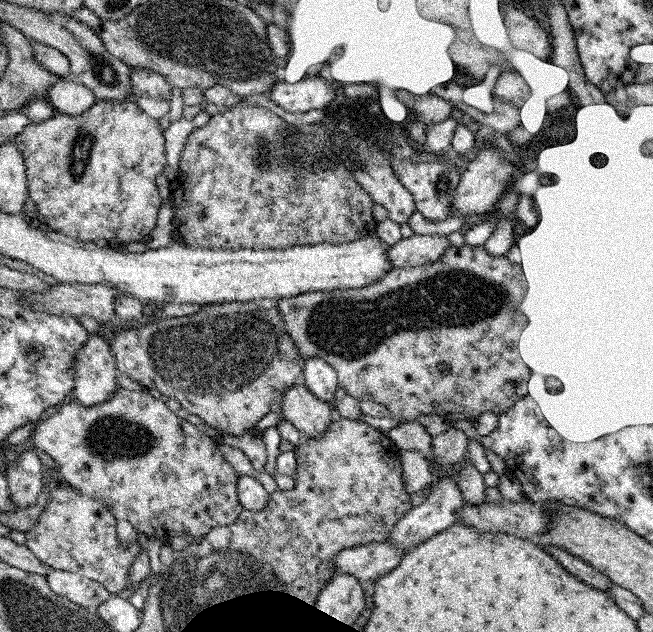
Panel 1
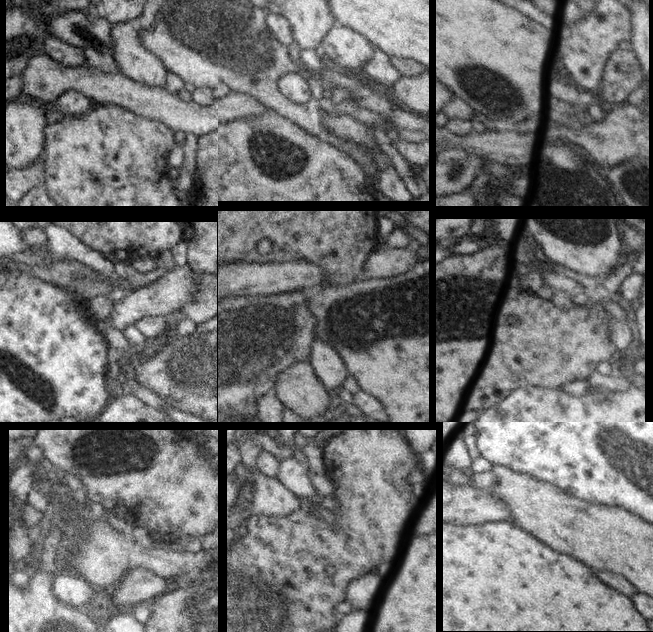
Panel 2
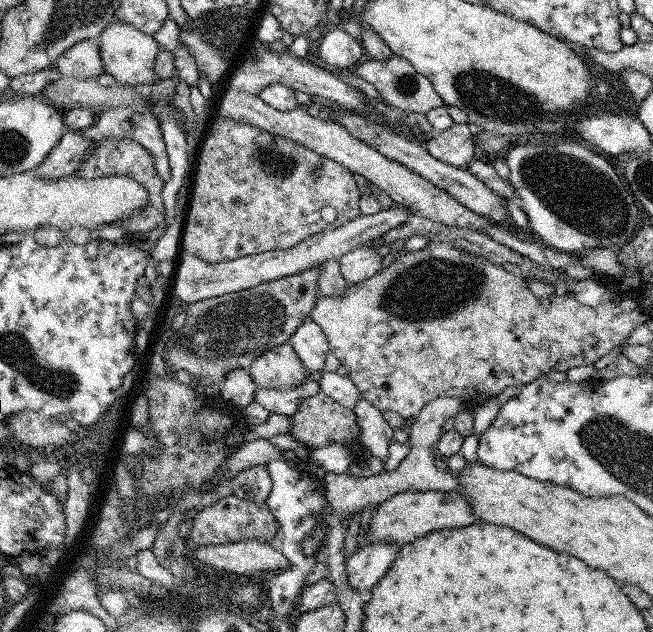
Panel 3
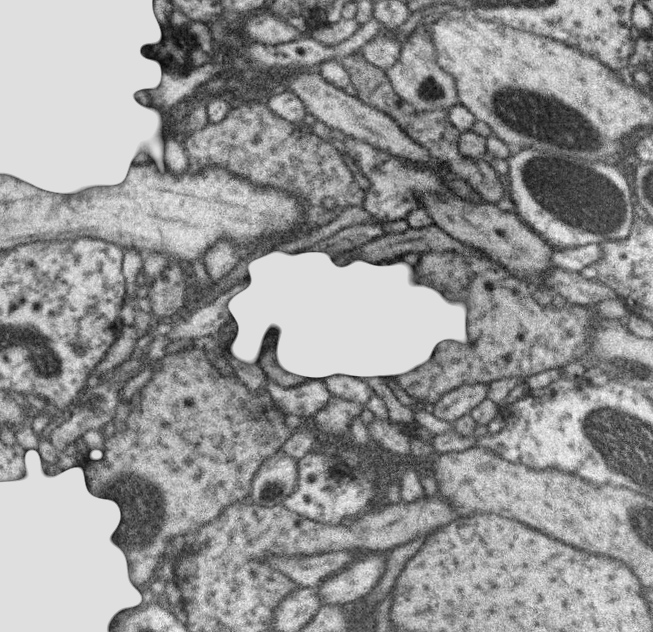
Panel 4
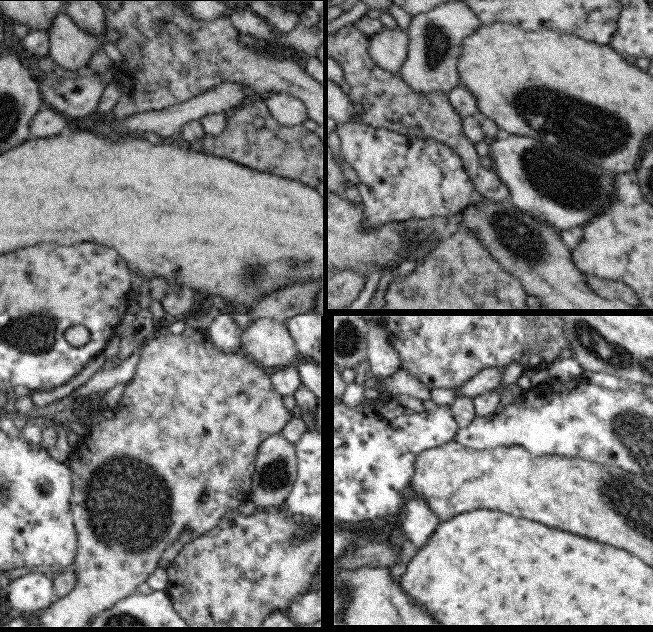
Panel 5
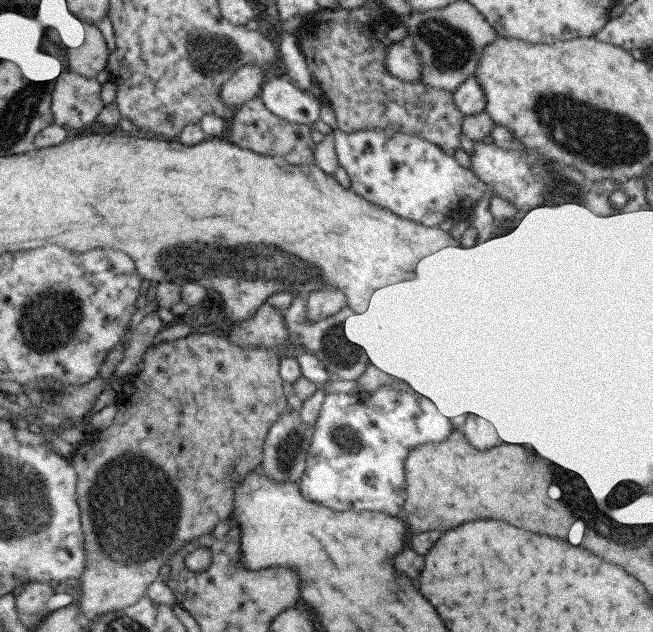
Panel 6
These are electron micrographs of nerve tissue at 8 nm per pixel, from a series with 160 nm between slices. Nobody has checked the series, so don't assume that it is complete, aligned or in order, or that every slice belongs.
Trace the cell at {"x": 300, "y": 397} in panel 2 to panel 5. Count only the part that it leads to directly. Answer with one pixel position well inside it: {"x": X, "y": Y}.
{"x": 268, "y": 343}

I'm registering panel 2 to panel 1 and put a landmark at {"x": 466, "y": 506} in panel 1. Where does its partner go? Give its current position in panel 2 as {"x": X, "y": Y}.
{"x": 455, "y": 495}

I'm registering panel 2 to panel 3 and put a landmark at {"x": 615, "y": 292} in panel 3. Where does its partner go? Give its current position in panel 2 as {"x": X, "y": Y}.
{"x": 601, "y": 298}

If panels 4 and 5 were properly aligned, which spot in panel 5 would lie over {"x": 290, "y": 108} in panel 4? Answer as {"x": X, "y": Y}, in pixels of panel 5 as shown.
{"x": 288, "y": 109}

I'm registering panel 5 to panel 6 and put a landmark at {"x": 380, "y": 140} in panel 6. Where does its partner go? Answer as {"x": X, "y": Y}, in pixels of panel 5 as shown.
{"x": 383, "y": 132}

